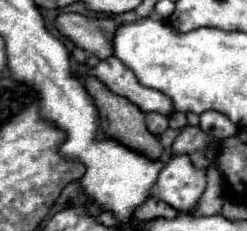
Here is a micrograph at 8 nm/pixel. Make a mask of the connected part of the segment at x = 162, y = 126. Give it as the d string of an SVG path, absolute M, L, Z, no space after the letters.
M147 113L147 129L153 135L161 135L163 131L167 131L167 117L159 115L159 113Z

